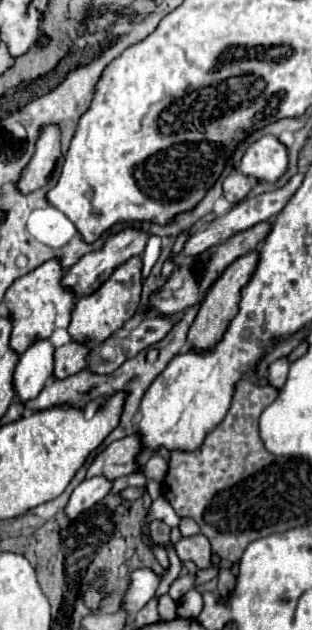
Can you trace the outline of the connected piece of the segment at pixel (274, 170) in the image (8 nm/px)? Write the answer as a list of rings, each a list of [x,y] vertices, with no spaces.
[[[264,135],[262,139],[254,141],[246,149],[238,165],[240,173],[268,183],[274,183],[286,169],[288,169],[286,147],[274,135]]]

